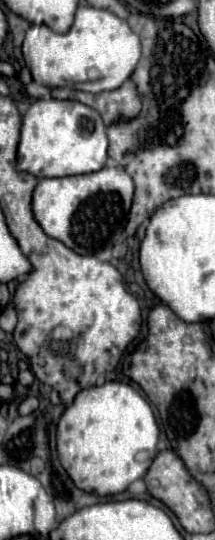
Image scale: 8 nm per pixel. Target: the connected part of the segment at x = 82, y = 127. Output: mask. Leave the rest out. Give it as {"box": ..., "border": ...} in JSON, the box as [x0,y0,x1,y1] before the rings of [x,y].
{"box":[18,99,108,179],"border":[[[38,99],[22,117],[22,133],[18,145],[20,171],[32,173],[38,179],[66,177],[100,171],[108,159],[108,133],[98,111],[80,101]]]}

